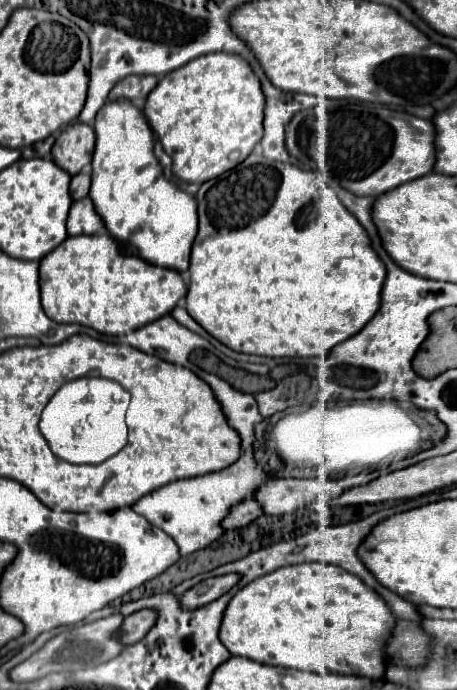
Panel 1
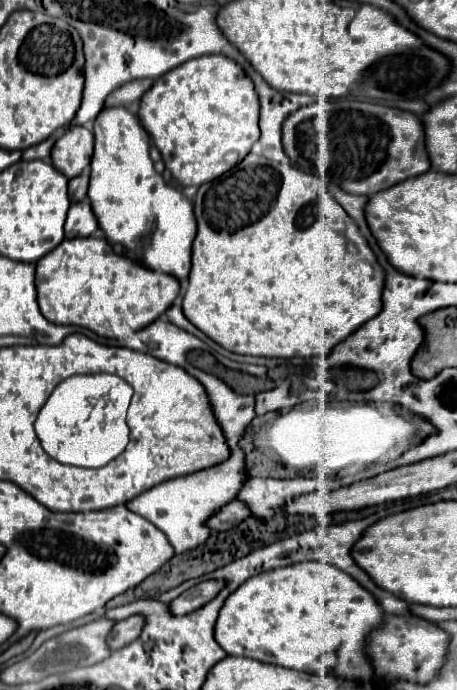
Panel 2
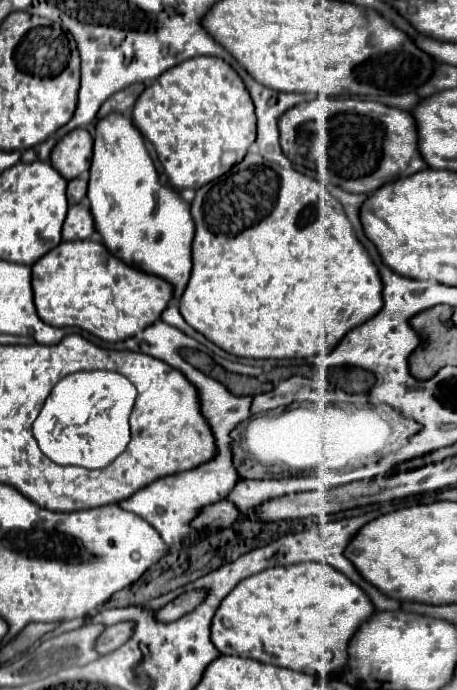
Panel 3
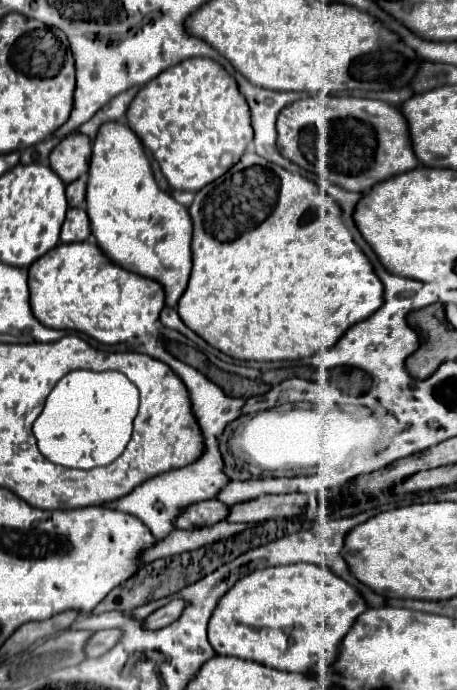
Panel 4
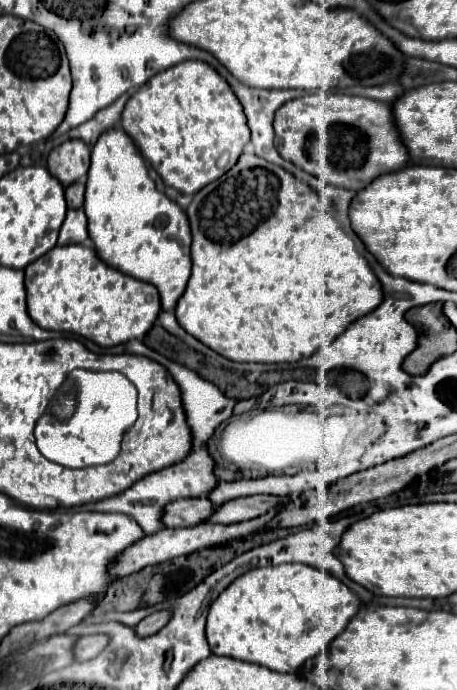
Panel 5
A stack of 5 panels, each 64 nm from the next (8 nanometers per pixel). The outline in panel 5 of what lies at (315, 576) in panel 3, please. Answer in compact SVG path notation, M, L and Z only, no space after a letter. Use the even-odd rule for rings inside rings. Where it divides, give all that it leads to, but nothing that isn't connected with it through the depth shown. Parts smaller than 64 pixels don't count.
M280 564L236 578L210 606L206 638L212 654L254 662L276 672L296 672L308 658L322 658L362 602L346 584L320 568Z

